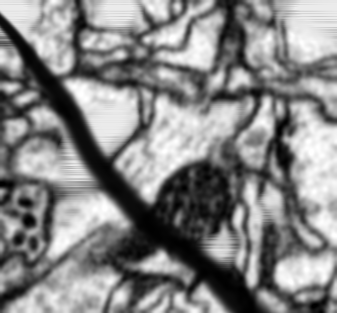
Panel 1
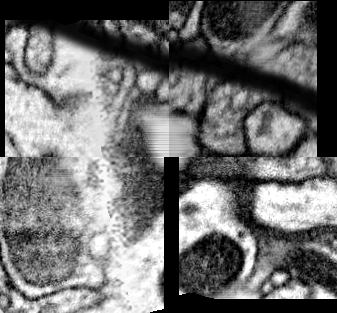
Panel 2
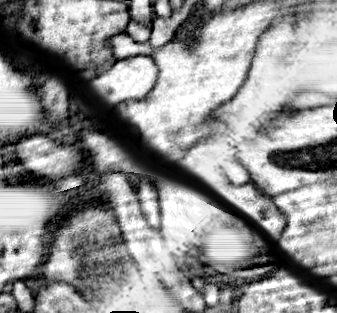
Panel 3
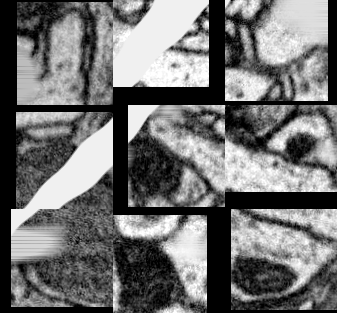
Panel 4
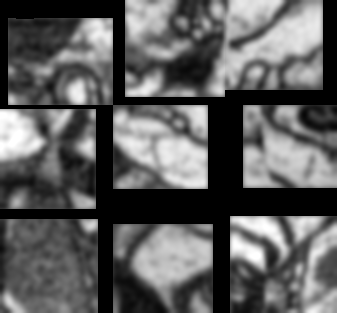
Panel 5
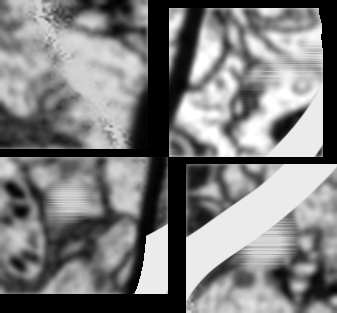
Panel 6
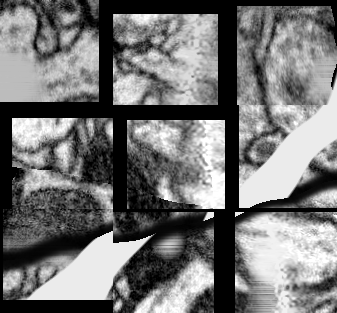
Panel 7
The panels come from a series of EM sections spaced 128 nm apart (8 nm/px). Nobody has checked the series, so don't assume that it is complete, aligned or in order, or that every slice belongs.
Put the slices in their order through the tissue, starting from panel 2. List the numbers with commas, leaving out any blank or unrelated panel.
2, 7, 4, 5, 3, 6, 1

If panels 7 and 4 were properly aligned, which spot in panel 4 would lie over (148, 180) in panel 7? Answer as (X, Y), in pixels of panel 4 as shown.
(184, 160)

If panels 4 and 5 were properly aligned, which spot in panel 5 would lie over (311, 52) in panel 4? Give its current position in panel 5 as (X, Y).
(297, 15)

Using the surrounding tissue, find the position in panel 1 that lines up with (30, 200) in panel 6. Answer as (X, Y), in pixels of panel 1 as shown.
(44, 193)

